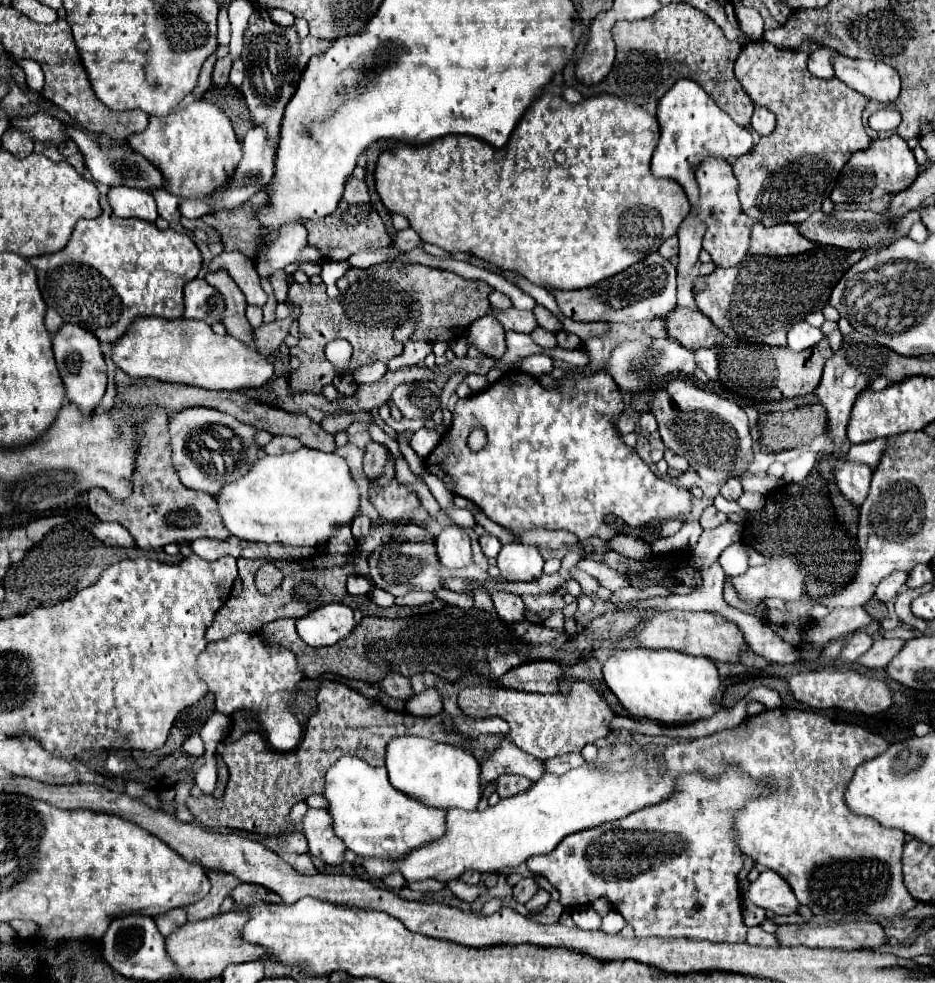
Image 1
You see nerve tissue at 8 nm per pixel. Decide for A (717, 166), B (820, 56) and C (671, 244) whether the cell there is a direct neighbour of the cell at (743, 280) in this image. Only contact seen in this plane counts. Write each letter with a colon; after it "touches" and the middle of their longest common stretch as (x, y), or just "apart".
A: touches (733, 265)
B: apart
C: apart

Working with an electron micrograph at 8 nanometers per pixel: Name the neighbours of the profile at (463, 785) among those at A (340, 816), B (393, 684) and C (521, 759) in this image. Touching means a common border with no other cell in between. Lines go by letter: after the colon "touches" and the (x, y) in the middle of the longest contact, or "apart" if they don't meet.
A: touches (410, 794)
B: apart
C: touches (480, 776)

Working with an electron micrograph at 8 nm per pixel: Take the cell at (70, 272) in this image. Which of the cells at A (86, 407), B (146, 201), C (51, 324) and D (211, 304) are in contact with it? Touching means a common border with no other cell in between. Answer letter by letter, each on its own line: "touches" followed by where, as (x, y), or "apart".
A: touches (85, 329)
B: touches (124, 217)
C: touches (57, 313)
D: touches (182, 295)

